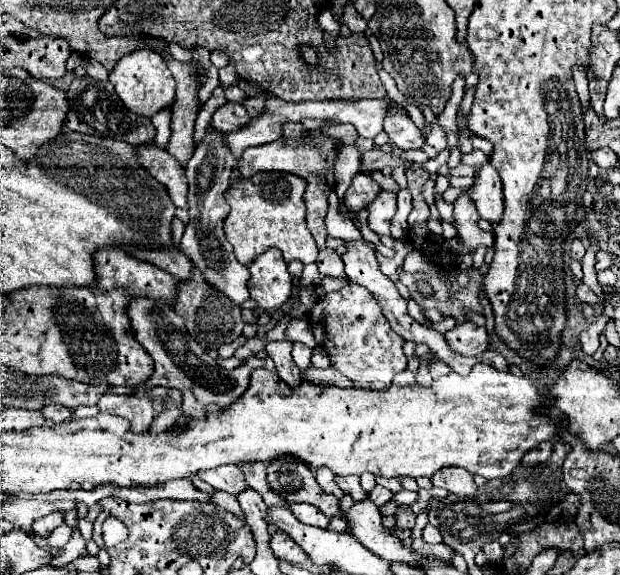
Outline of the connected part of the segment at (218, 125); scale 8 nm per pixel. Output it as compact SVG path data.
M227 101L223 107L219 107L213 113L211 125L215 125L215 129L221 129L223 133L235 133L245 125L249 125L249 121L251 117L247 115L247 109L241 103Z

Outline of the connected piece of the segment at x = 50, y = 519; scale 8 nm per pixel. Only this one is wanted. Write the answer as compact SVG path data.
M49 513L33 523L33 533L39 537L49 537L53 529L63 525L63 513Z

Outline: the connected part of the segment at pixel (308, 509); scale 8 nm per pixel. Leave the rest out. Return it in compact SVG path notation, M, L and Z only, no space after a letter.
M293 503L291 505L291 513L307 523L307 525L315 525L315 527L327 527L329 525L329 517L323 517L323 513L319 513L319 509L315 509L315 505L307 505L307 503Z

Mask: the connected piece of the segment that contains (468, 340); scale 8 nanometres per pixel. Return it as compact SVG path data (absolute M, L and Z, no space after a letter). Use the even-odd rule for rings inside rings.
M473 323L455 325L453 329L449 329L445 333L445 341L455 353L465 355L465 357L475 357L475 355L483 353L489 345L489 337L487 337L485 327L479 327Z

